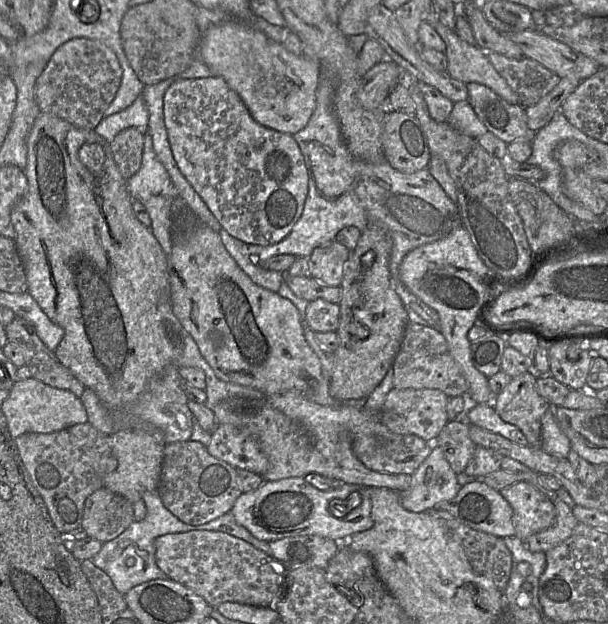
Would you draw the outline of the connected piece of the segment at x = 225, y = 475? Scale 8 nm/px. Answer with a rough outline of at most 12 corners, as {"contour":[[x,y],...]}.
{"contour":[[199,441],[166,444],[158,493],[180,521],[229,513],[236,468]]}

